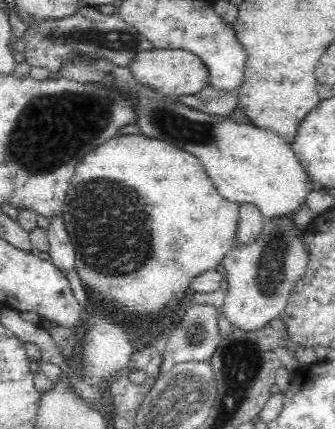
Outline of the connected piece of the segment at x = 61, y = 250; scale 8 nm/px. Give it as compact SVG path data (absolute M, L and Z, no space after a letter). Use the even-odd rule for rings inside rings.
M54 215L50 218L50 225L47 228L48 238L50 241L50 248L48 255L50 255L49 262L60 271L67 275L69 272L75 270L75 252L72 246L72 241L66 233L62 217Z

